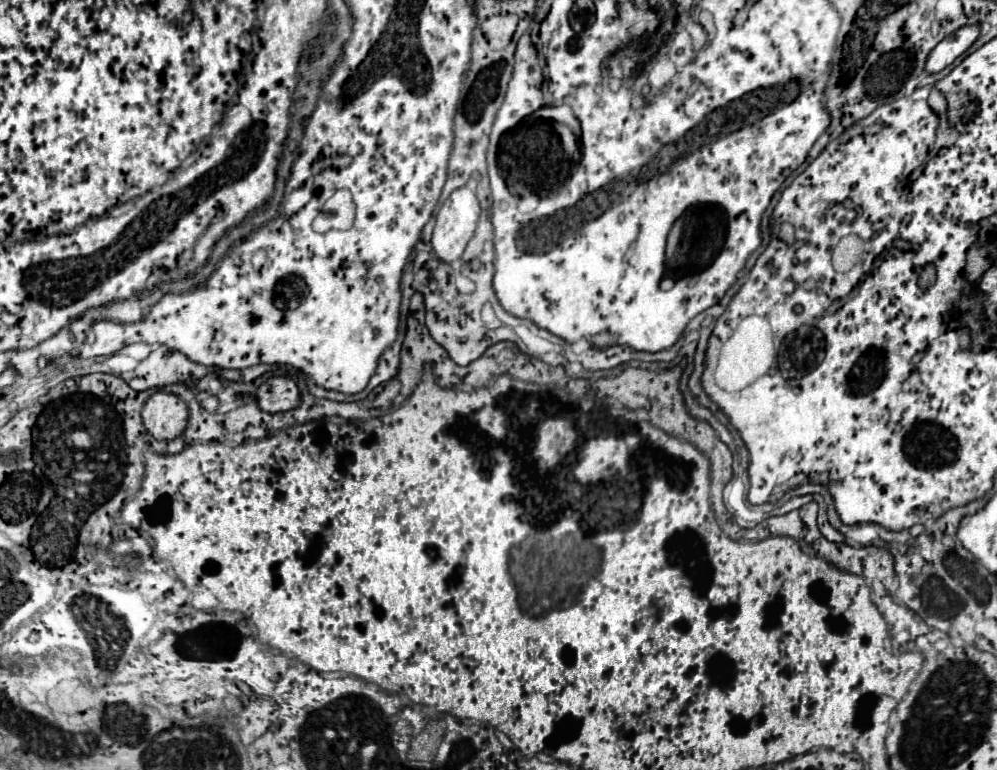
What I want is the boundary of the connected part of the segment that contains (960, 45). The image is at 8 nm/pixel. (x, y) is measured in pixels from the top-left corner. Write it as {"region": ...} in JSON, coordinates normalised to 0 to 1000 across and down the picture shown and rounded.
{"region":[[[968,32],[964,38],[960,38],[958,43],[954,43],[952,48],[948,48],[932,71],[932,79],[928,84],[928,90],[932,95],[940,95],[946,92],[948,87],[952,87],[962,71],[966,71],[982,48],[984,35],[982,32]]]}

